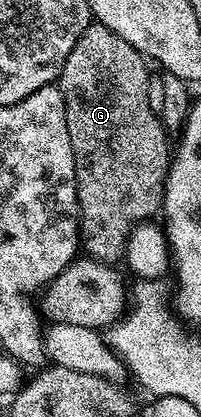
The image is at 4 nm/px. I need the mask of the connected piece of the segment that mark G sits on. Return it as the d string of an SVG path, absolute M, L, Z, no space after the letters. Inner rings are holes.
M92 23L87 26L87 29L81 35L81 39L77 39L73 51L69 51L69 59L65 59L63 71L57 78L57 84L63 90L63 98L67 100L67 126L69 127L69 139L73 147L73 155L75 156L75 190L79 196L80 216L79 240L82 252L88 258L96 261L118 262L118 257L120 260L124 256L125 250L129 245L129 242L127 242L127 232L138 221L143 221L146 217L153 216L154 213L158 214L163 203L163 187L167 179L167 170L171 168L173 153L167 150L167 137L169 137L169 133L163 127L162 116L155 113L153 108L149 107L149 95L147 94L149 71L147 71L146 64L148 65L148 62L143 54L138 53L129 43L125 43L125 39L121 39L121 35L109 31L109 27Z

